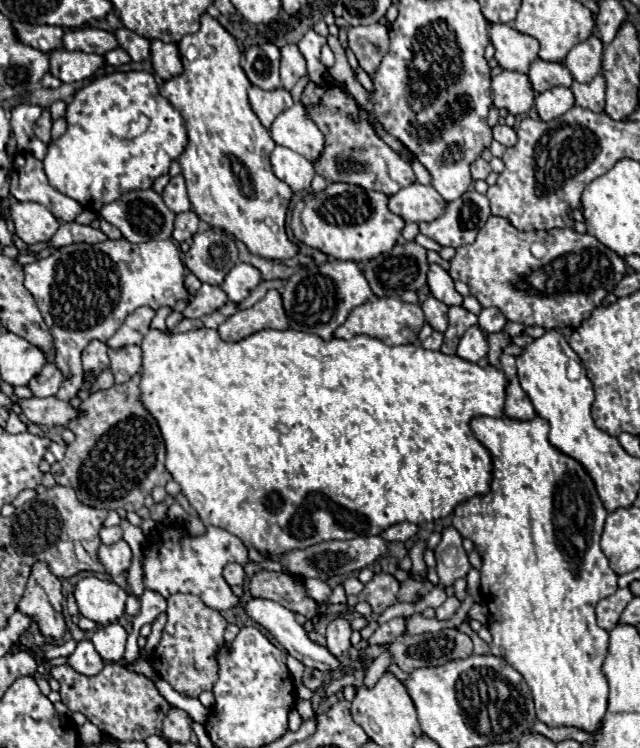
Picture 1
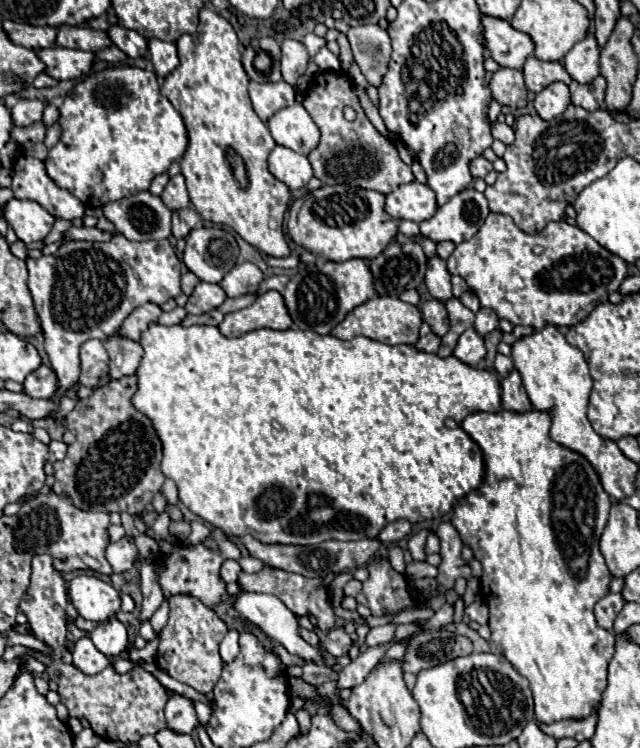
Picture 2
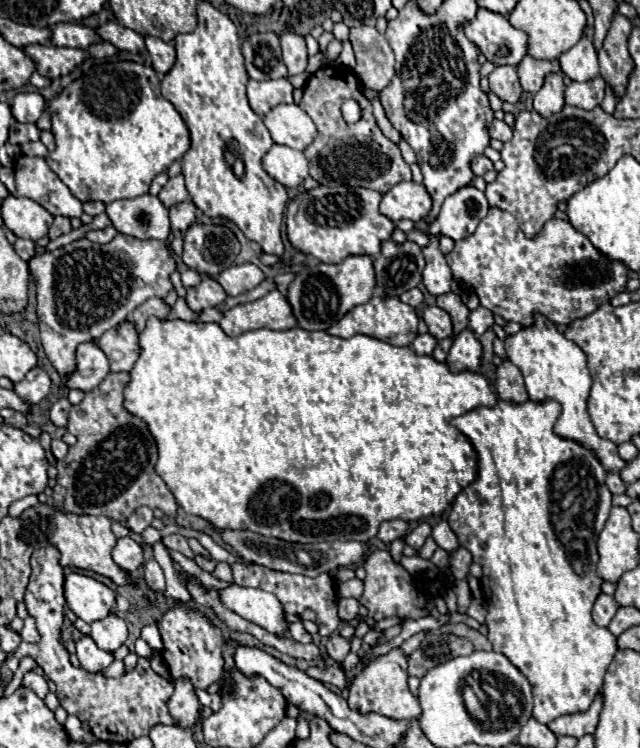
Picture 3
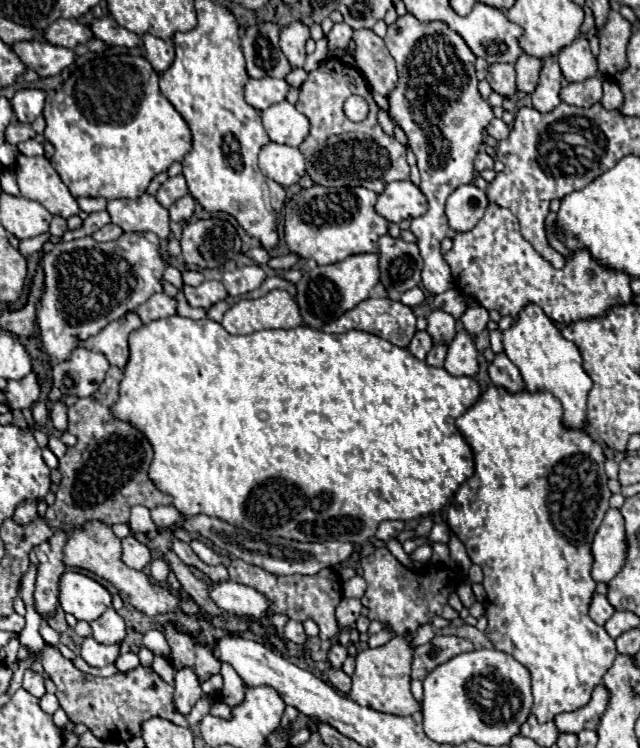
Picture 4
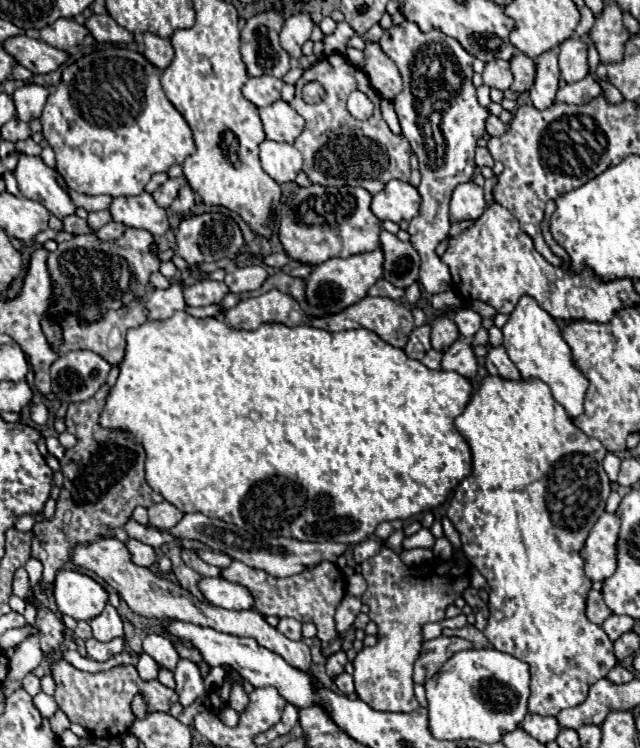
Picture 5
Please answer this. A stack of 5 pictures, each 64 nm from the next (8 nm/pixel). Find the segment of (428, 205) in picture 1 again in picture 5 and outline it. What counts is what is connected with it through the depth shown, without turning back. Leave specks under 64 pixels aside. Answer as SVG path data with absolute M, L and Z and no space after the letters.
M390 180L384 190L374 194L372 212L380 220L412 220L416 212L420 212L420 194L408 182Z

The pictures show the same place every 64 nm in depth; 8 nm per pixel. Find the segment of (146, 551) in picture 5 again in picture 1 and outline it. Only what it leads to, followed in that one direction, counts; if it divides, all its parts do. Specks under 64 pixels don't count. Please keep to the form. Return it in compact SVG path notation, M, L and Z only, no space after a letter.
M118 540L110 546L102 544L98 548L98 560L104 566L108 576L118 576L118 574L128 570L130 560L132 560L132 550L124 540Z

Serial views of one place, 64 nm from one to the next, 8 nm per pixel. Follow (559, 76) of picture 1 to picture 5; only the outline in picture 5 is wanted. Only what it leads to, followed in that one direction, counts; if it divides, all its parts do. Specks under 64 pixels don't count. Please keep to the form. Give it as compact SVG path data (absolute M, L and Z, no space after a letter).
M516 52L514 58L510 60L510 66L512 66L512 74L514 74L512 90L528 92L534 84L534 78L536 78L536 62L530 56Z

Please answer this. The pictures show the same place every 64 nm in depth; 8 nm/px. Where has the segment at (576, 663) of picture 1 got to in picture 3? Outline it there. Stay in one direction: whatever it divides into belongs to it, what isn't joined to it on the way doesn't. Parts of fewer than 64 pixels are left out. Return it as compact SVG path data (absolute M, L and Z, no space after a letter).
M498 400L498 404L494 408L476 408L466 412L464 416L456 418L456 428L472 442L472 446L478 452L478 478L466 486L454 500L450 516L448 516L448 524L450 528L456 532L460 546L464 546L466 550L472 552L474 562L478 562L484 570L484 576L480 580L482 584L482 592L488 604L488 616L486 616L486 626L488 626L488 640L492 642L496 652L502 652L532 684L532 694L534 694L534 718L540 724L550 724L552 720L566 716L566 714L576 714L576 712L586 712L592 704L592 700L600 694L600 688L604 684L604 674L608 664L612 662L618 646L616 646L616 636L608 630L608 628L600 628L594 624L592 620L592 606L596 602L596 598L602 594L602 584L604 580L600 580L596 576L596 564L598 564L598 550L596 550L596 540L598 534L602 532L606 520L608 520L608 512L612 508L612 494L604 484L606 472L602 468L602 464L594 458L594 454L586 448L582 448L576 442L564 440L560 436L554 434L554 422L560 414L560 404L554 400L546 400L546 402L532 402L528 400L526 404L510 404L504 400Z

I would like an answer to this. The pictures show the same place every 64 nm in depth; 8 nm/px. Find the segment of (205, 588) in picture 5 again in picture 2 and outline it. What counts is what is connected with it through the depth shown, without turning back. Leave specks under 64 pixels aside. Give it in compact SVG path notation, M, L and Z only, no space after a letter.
M242 592L238 598L236 598L236 604L234 604L236 612L240 616L244 616L246 620L258 624L270 638L274 638L276 642L280 642L290 654L302 658L304 662L314 662L314 664L324 664L324 656L320 652L320 648L314 648L310 646L302 636L300 636L300 624L298 624L298 618L272 594L256 594L256 592Z

